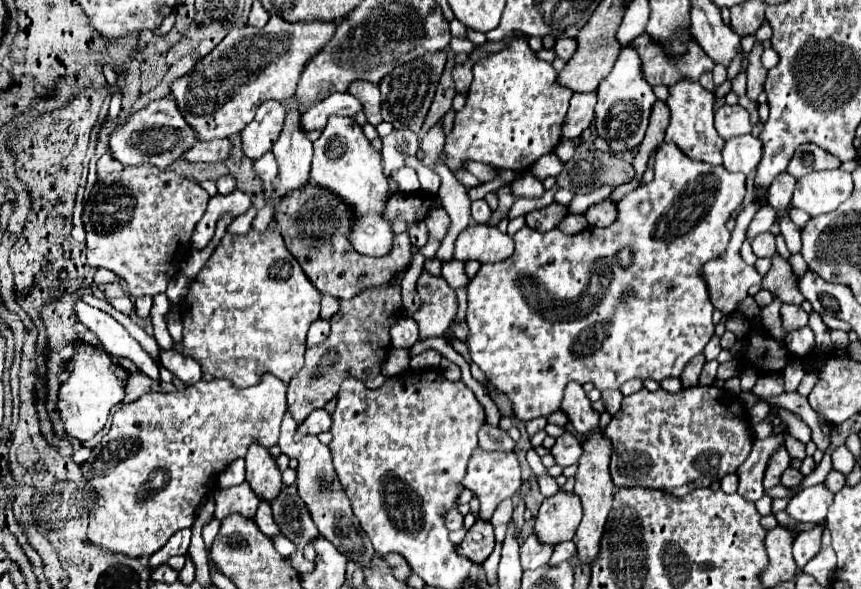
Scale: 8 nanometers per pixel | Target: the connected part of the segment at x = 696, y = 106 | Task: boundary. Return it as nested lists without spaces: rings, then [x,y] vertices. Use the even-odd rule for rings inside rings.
[[[680,81],[670,87],[670,97],[666,105],[672,111],[672,119],[670,119],[670,127],[666,129],[664,141],[678,145],[688,157],[694,157],[710,165],[722,165],[722,145],[726,141],[718,137],[714,129],[714,93],[702,89],[698,83]]]

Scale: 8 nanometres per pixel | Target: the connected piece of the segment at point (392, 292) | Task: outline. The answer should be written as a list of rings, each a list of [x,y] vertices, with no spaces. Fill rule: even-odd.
[[[386,283],[378,289],[364,289],[358,297],[338,299],[340,311],[330,317],[330,335],[306,349],[304,367],[288,385],[288,411],[296,421],[304,421],[314,409],[322,409],[336,397],[346,377],[370,381],[380,375],[380,367],[390,351],[390,325],[398,321],[402,311],[400,285]]]

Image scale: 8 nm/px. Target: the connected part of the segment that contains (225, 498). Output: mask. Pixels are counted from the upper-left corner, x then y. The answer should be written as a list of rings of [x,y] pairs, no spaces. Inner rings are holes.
[[[246,483],[228,487],[228,489],[218,489],[214,493],[214,499],[216,499],[216,519],[218,521],[222,521],[224,517],[228,517],[232,513],[240,513],[244,517],[254,517],[258,503],[260,503],[256,493]]]

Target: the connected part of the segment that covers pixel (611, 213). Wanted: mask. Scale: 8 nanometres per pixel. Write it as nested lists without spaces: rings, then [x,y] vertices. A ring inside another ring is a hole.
[[[606,199],[606,201],[602,201],[602,203],[592,205],[592,207],[584,213],[584,217],[586,217],[586,221],[588,221],[590,225],[594,225],[594,227],[606,227],[606,225],[610,225],[610,223],[616,219],[616,205],[614,205],[610,199]]]

